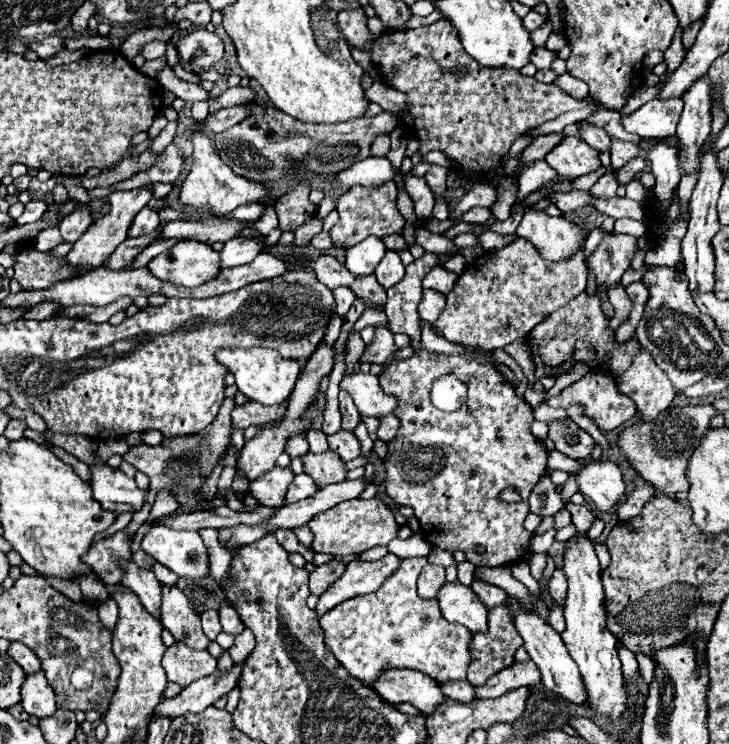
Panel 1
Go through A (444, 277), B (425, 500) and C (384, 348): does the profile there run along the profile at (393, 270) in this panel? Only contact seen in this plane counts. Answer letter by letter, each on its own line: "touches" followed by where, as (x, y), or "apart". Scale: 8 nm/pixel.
A: apart
B: touches (398, 280)
C: apart

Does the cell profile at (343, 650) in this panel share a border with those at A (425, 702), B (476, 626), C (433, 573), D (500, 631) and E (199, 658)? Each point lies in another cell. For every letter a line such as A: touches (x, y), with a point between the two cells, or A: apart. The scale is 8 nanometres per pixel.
A: touches (407, 668)
B: touches (449, 621)
C: touches (416, 585)
D: touches (471, 656)
E: apart

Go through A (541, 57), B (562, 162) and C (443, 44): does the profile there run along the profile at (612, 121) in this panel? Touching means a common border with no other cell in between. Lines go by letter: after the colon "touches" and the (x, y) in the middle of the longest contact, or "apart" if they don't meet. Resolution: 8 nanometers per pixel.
A: apart
B: apart
C: touches (599, 111)

